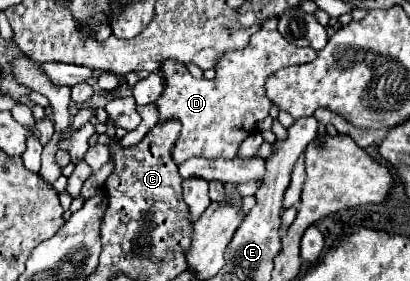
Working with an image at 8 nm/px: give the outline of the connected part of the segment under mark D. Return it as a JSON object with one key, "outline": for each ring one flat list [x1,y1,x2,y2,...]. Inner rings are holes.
{"outline":[[267,19,267,23,263,23,261,31,257,31,255,35,251,35,249,45,241,51,227,51,215,65,215,79,211,81,195,81,195,77,191,77,191,73,187,71,187,67,175,59,165,59,159,67,159,75,163,77,165,89,159,95,159,99,155,101,157,113,159,113,159,123,165,123,169,119,177,119,181,123,181,133,177,137,175,143,175,151,173,151,173,159,175,163,181,163,183,159,189,159,191,155,201,155,201,151,231,151,231,157,237,153,239,143,255,131,257,123,263,121,269,115,271,109,271,101,267,99,265,91,263,91,263,83,267,79,267,75,271,75,271,71,277,71,279,67,287,67,287,65,297,65,297,63,307,63,311,59,315,59,315,49,311,47,295,47,291,43,287,43,279,31,277,31,277,19]]}

